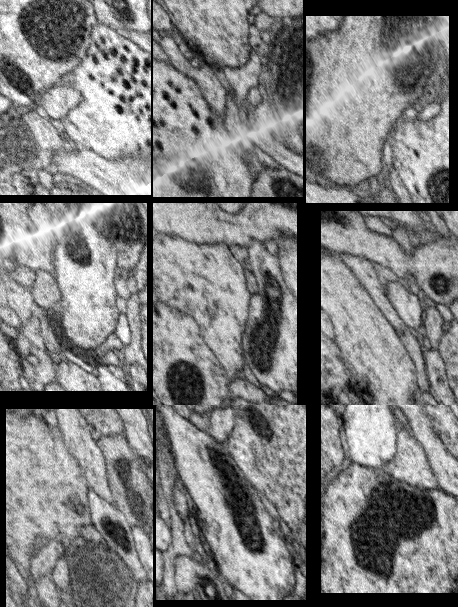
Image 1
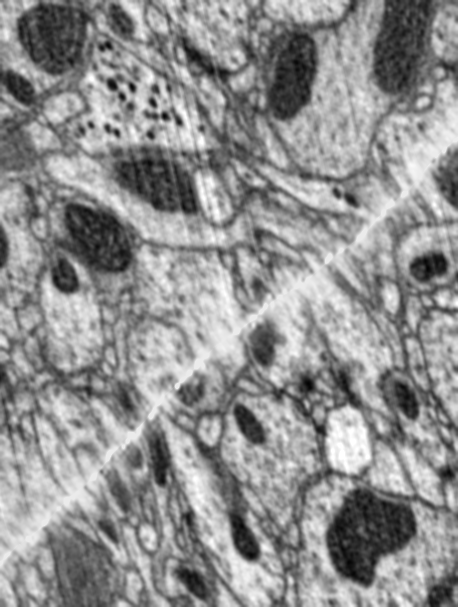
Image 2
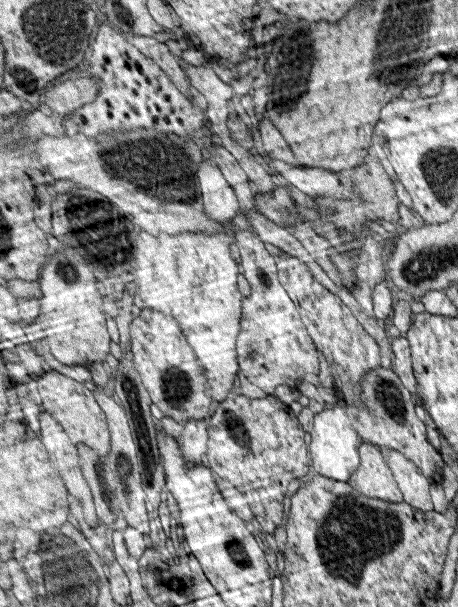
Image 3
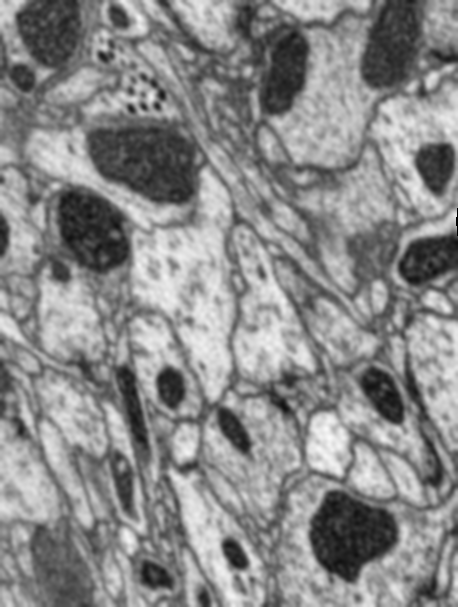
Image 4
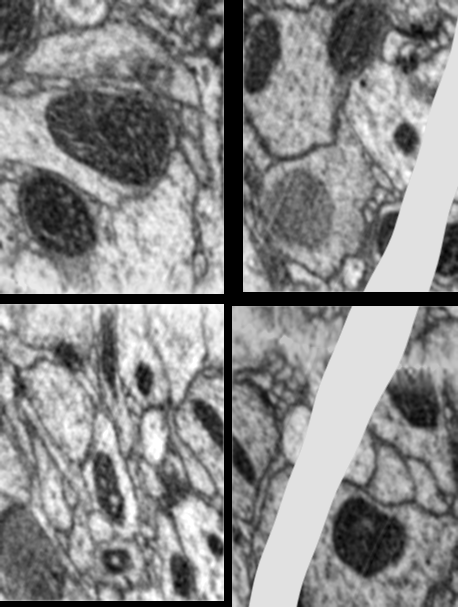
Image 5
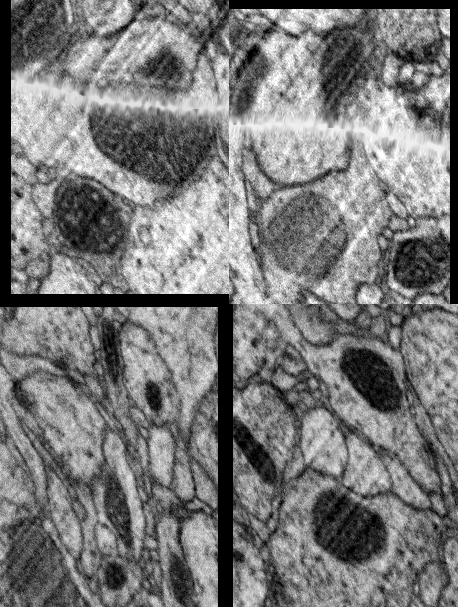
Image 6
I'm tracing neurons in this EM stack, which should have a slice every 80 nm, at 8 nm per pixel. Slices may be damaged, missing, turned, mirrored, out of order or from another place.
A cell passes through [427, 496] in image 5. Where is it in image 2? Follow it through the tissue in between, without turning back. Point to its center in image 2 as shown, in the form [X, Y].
[430, 484]

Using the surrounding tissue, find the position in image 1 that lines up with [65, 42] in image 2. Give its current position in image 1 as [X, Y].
[61, 32]

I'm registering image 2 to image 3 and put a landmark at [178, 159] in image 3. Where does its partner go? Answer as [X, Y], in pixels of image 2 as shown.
[171, 166]

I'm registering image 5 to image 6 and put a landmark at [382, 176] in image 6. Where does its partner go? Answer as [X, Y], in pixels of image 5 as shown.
[365, 147]

